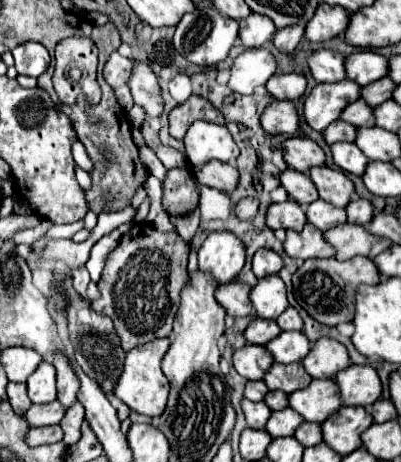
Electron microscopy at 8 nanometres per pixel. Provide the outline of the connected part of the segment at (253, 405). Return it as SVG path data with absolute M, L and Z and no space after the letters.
M243 400L241 408L245 412L247 418L247 426L249 428L265 428L265 422L271 416L271 408L265 402L251 402L251 400Z

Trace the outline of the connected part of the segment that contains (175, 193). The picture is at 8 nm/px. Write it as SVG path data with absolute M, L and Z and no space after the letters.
M187 168L169 170L167 178L163 182L163 188L165 188L163 208L169 214L183 216L183 214L191 212L199 202L199 192L197 192L193 176Z

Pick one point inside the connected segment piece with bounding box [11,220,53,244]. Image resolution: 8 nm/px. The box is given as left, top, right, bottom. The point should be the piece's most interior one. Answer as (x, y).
(25, 236)

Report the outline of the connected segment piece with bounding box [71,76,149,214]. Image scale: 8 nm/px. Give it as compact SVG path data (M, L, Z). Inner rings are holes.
M101 76L101 90L103 90L103 98L97 106L89 106L89 108L81 108L81 118L71 118L79 140L85 144L87 154L91 156L91 160L95 162L95 170L91 172L91 180L93 180L93 188L87 194L87 204L91 210L95 210L97 214L105 212L105 210L119 210L123 206L127 206L131 202L131 196L135 194L135 190L139 186L143 186L143 182L147 180L149 172L145 168L145 164L139 160L137 154L137 146L133 144L131 138L131 124L127 122L125 110L119 108L115 94L111 92L111 86L103 80ZM101 148L106 148L112 155L113 161L107 162L99 157ZM111 194L111 198L107 200L105 196Z

